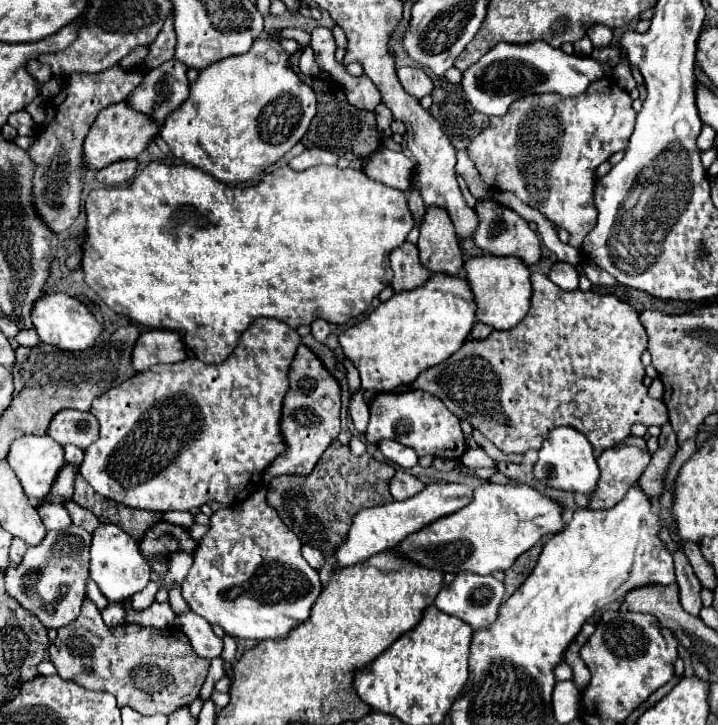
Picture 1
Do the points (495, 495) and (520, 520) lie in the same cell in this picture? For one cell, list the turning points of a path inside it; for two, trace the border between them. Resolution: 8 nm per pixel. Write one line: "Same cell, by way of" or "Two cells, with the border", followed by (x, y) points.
Same cell, by way of (515, 497), (522, 516)

